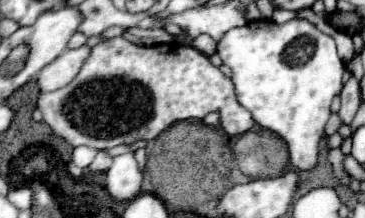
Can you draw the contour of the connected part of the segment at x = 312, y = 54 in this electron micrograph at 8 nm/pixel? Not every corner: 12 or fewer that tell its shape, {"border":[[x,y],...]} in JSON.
{"border":[[303,18],[229,30],[239,104],[317,164],[345,64]]}

